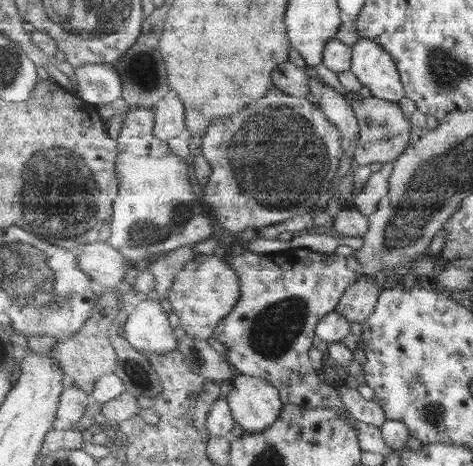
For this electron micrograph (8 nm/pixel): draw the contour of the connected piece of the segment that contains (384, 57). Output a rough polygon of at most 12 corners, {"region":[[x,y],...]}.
{"region":[[378,42],[353,46],[352,73],[372,97],[399,102],[405,87]]}

